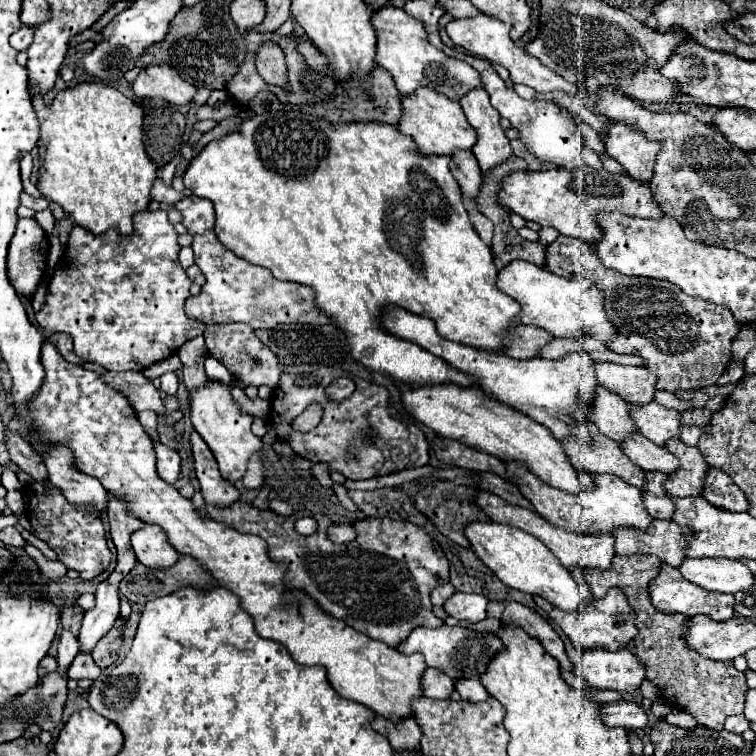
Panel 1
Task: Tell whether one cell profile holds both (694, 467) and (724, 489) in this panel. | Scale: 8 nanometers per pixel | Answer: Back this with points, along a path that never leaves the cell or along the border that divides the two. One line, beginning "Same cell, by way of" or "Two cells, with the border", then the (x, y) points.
Two cells, with the border (703, 495), (706, 473), (709, 471), (710, 467)

